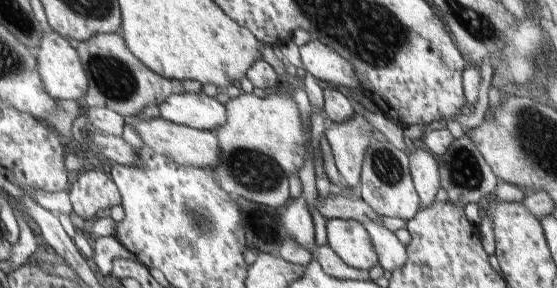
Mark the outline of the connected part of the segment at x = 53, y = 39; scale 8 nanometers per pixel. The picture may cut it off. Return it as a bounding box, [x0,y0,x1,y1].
[35,29,90,103]

